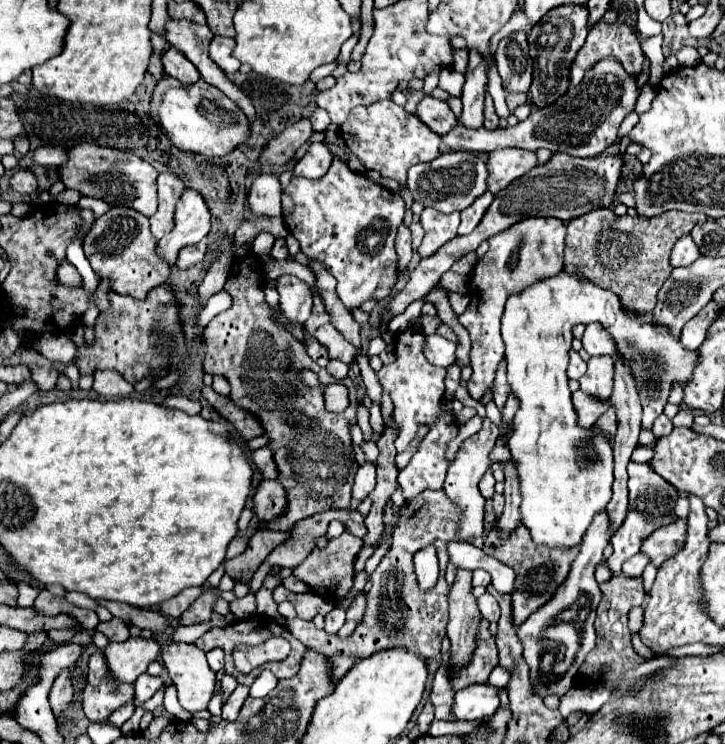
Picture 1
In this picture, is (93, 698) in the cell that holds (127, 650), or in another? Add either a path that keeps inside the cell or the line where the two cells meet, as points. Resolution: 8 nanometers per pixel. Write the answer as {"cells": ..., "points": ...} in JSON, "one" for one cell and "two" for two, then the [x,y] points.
{"cells":"two","points":[[103,650],[104,657],[108,662],[113,680],[116,680],[117,682],[126,682],[133,684]]}

